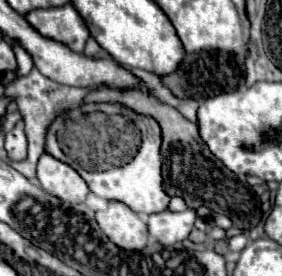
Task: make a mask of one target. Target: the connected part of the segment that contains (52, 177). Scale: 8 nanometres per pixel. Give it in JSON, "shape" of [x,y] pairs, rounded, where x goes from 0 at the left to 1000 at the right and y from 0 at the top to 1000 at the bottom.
{"shape":[[[156,554],[128,605],[135,656],[149,685],[241,736],[298,736],[312,707],[305,656],[234,591],[199,583],[184,562]]]}

